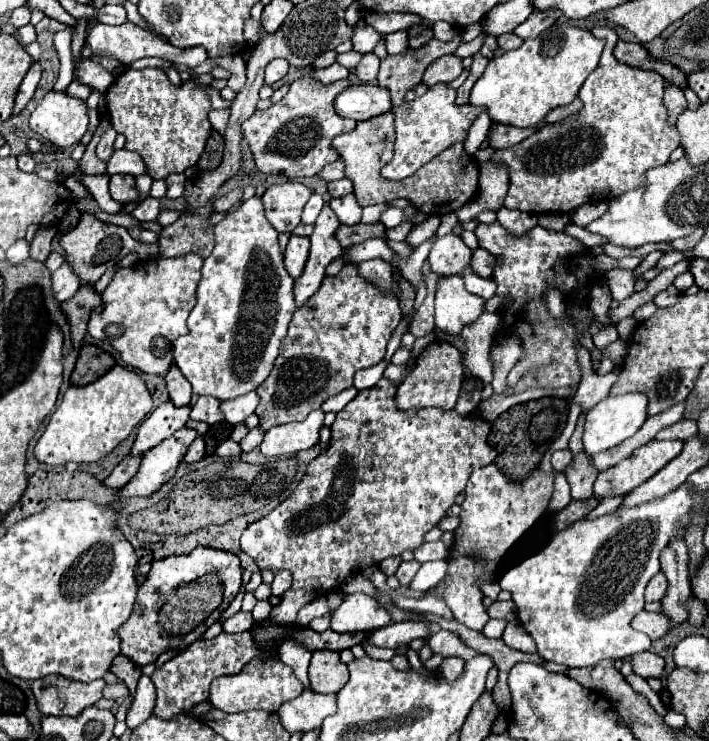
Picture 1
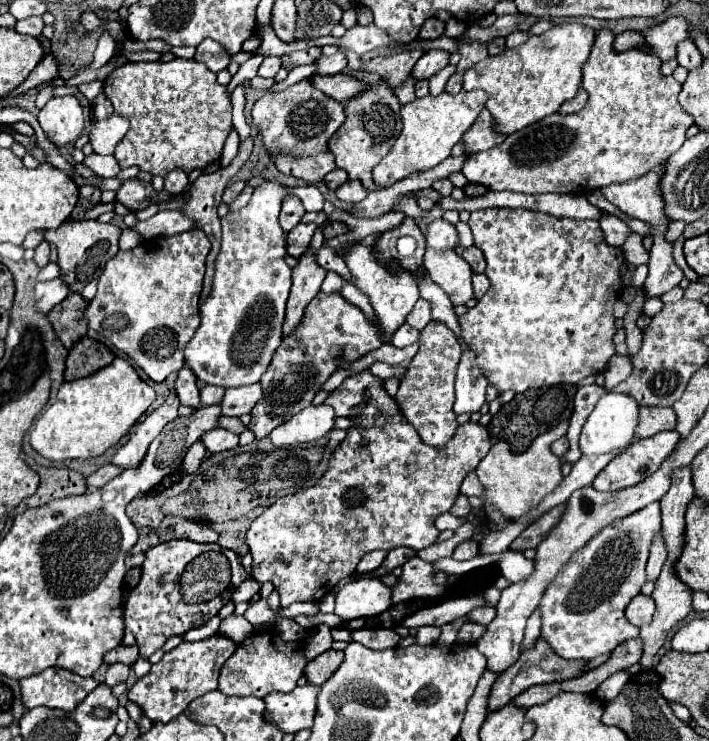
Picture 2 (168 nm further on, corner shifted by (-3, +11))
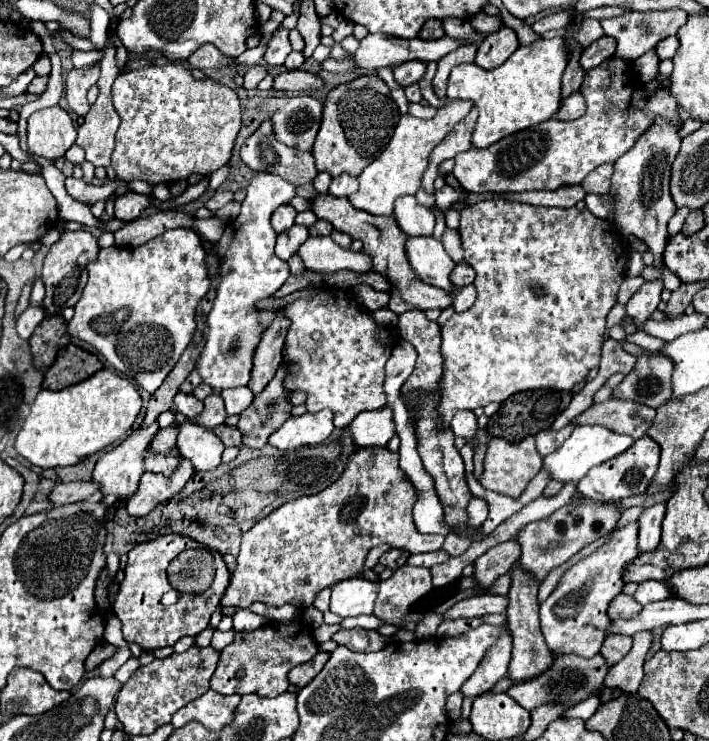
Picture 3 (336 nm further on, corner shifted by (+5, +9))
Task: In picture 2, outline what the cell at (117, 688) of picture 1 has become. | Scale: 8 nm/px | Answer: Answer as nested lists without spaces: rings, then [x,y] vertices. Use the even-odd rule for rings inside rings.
[[[114,663],[114,665],[108,667],[108,673],[106,673],[104,683],[110,685],[110,687],[114,687],[116,683],[126,681],[126,679],[128,679],[128,673],[130,673],[130,667],[128,667],[128,665],[124,665],[124,663]]]

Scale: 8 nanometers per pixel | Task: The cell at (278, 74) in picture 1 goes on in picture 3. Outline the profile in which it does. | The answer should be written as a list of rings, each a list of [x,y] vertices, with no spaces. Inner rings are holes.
[[[254,65],[254,67],[250,67],[250,69],[244,73],[244,87],[246,87],[246,89],[254,89],[254,87],[258,87],[258,83],[260,83],[266,75],[268,75],[266,67],[262,67],[262,65]]]

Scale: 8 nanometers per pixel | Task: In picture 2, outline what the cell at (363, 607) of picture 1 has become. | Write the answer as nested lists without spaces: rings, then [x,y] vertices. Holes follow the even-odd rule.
[[[362,577],[348,583],[336,595],[336,615],[342,619],[374,617],[390,607],[390,587],[376,577]]]

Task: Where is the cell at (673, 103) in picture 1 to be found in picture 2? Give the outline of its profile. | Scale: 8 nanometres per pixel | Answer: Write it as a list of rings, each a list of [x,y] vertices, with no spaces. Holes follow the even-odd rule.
[[[668,17],[664,23],[652,25],[640,33],[644,35],[644,45],[638,49],[668,61],[676,57],[676,45],[688,37],[688,21],[684,17]]]

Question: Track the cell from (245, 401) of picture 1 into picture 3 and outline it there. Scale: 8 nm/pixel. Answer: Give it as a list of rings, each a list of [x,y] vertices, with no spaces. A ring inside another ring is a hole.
[[[236,387],[236,389],[226,389],[220,391],[224,403],[226,403],[226,413],[228,415],[240,415],[254,399],[254,393],[250,387]]]

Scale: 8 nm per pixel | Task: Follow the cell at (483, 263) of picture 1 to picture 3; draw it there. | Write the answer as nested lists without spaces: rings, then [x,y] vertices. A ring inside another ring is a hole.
[[[464,261],[458,263],[456,269],[454,269],[452,275],[450,275],[450,279],[452,279],[452,283],[454,283],[456,287],[464,287],[464,285],[474,283],[474,277],[476,277],[474,269],[472,269],[468,263],[464,263]]]

